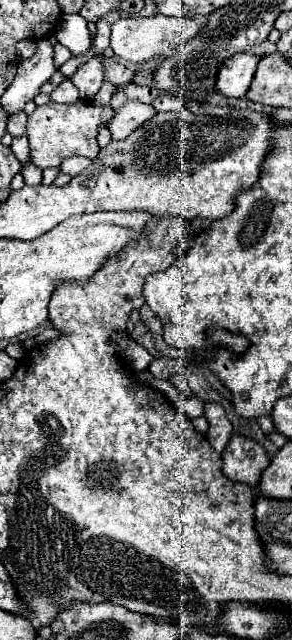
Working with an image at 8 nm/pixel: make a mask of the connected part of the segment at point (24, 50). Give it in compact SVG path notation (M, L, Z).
M23 39L23 41L17 43L17 55L19 55L21 59L31 57L33 53L35 53L35 41L33 41L33 39Z

